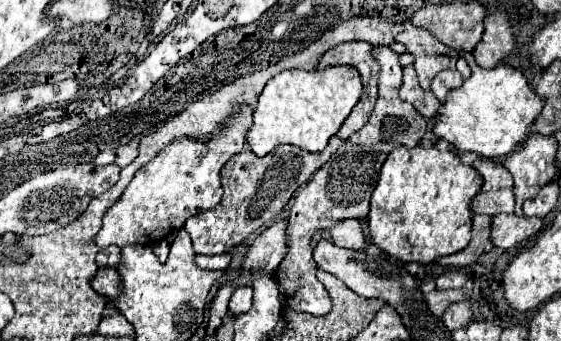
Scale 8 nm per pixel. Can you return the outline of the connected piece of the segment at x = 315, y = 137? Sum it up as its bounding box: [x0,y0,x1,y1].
[247,65,361,157]

